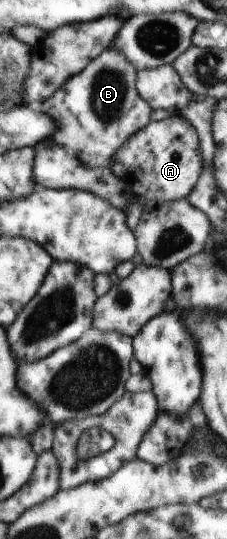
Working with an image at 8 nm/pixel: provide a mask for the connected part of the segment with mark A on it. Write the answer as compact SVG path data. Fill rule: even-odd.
M180 115L150 122L126 139L114 157L116 159L111 169L145 203L148 200L166 203L188 198L204 173L205 157L201 151L201 138L193 124Z

